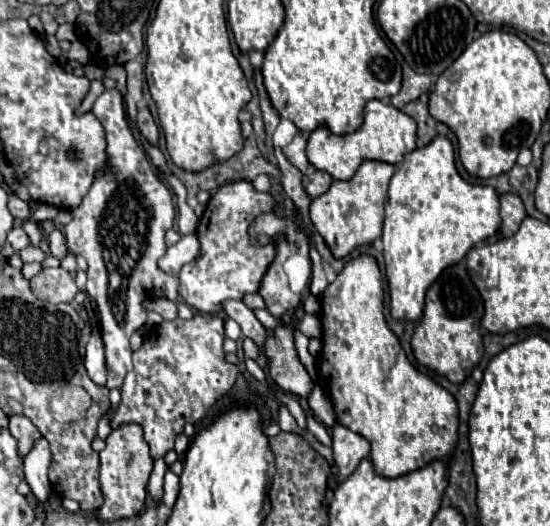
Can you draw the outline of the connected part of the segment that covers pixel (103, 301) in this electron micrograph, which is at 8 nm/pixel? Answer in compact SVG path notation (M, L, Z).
M105 90L95 100L93 114L107 132L109 164L97 174L81 206L73 210L73 220L65 226L65 238L69 250L87 260L87 292L97 302L109 368L107 388L121 388L125 374L133 366L129 338L147 322L145 302L153 296L165 296L175 302L179 296L177 276L157 266L167 250L165 232L173 226L175 202L131 134L123 96L117 90Z

